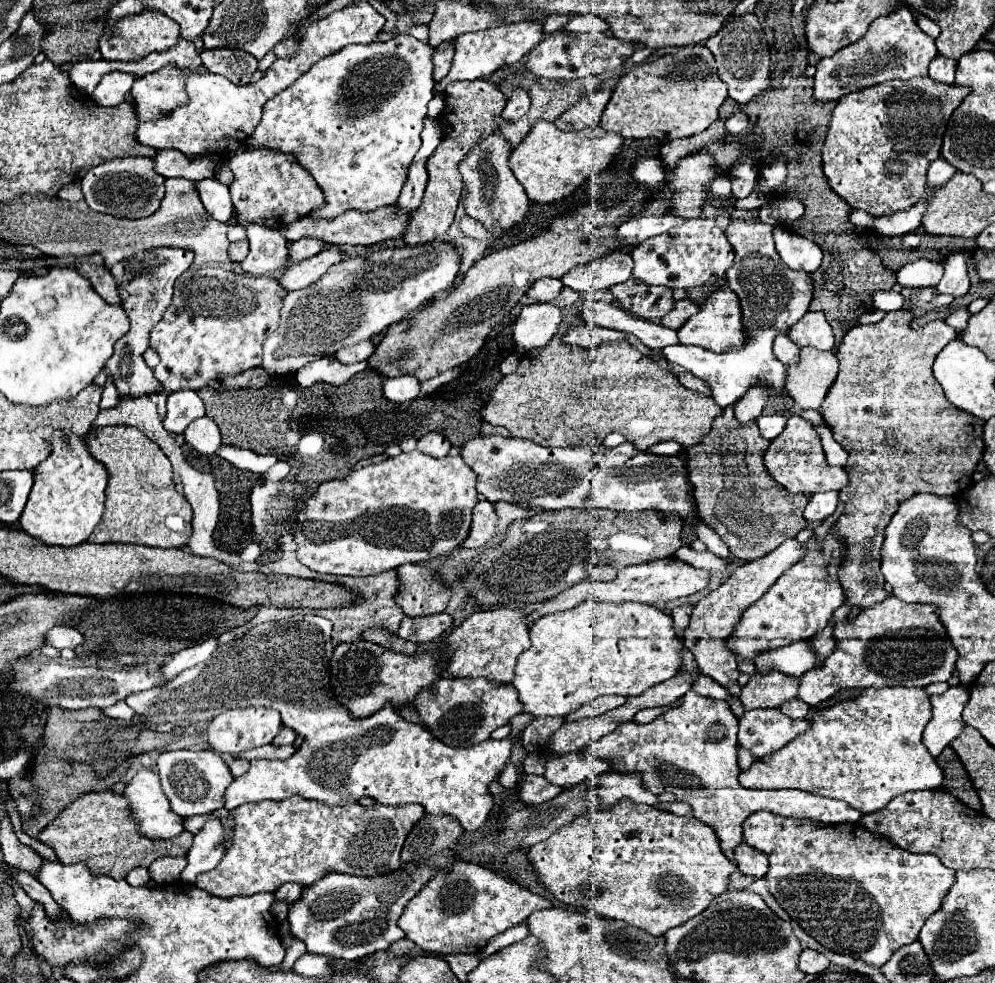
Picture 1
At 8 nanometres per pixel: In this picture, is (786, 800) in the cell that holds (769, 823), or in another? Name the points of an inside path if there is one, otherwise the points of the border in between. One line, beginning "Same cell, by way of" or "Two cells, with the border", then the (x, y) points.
Two cells, with the border (744, 841), (743, 822), (755, 812), (761, 810), (774, 812), (779, 816), (790, 819), (814, 820), (822, 823), (822, 825), (859, 823)

